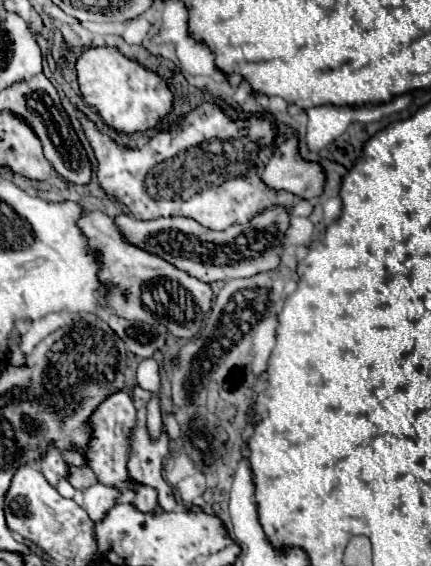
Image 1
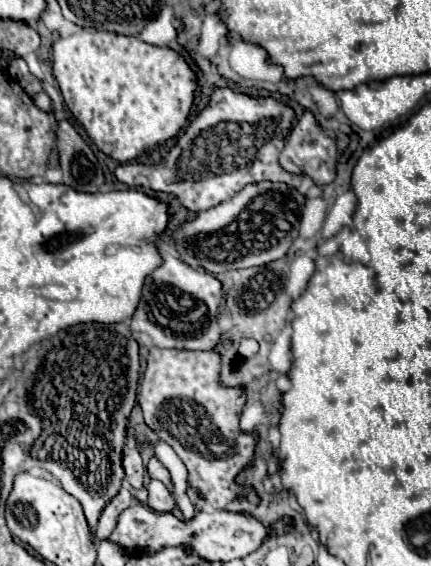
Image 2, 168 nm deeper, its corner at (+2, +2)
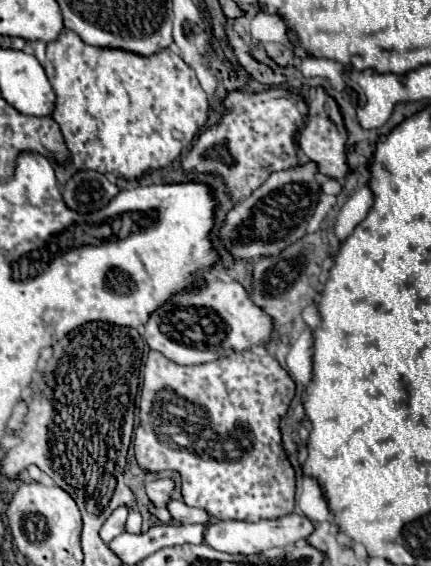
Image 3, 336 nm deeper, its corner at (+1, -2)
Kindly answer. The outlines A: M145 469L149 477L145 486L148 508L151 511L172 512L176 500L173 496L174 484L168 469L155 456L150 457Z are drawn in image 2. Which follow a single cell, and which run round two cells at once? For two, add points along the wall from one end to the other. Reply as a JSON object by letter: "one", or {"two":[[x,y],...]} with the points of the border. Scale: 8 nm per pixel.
{"A":{"two":[[148,480],[152,478],[159,480],[172,493]]}}

